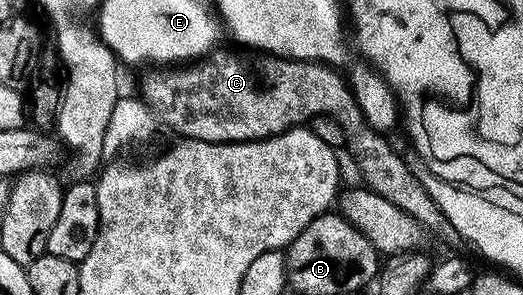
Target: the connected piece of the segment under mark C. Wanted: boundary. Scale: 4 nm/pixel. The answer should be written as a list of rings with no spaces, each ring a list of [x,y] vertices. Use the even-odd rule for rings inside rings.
[[[224,47],[206,55],[202,60],[185,64],[181,67],[160,70],[146,74],[140,83],[140,97],[151,108],[157,122],[168,127],[179,138],[206,141],[207,143],[242,143],[246,140],[265,139],[288,131],[290,128],[303,126],[320,114],[337,121],[342,129],[345,152],[356,159],[359,179],[369,191],[385,197],[391,204],[397,205],[408,213],[423,227],[425,232],[437,235],[444,243],[461,242],[461,237],[446,221],[437,203],[421,185],[404,162],[403,156],[387,140],[388,137],[373,130],[366,122],[351,88],[340,77],[341,72],[329,64],[316,63],[312,60],[286,59],[280,56],[260,53],[228,53]]]

